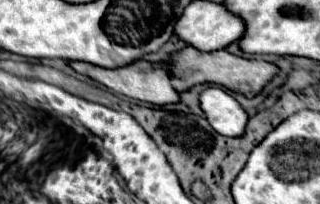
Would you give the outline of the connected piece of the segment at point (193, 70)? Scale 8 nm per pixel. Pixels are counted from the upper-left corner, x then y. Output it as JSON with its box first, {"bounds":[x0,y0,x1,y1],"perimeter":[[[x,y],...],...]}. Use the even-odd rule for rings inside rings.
{"bounds":[169,47,279,97],"perimeter":[[[185,47],[179,53],[173,53],[169,57],[171,61],[171,79],[177,91],[187,91],[193,85],[201,85],[201,83],[215,83],[215,85],[223,85],[227,89],[233,89],[237,93],[243,93],[245,97],[255,97],[277,73],[279,67],[275,63],[269,61],[261,61],[261,59],[245,59],[239,55],[233,55],[225,49],[217,49],[217,51],[197,51],[195,47]]]}

